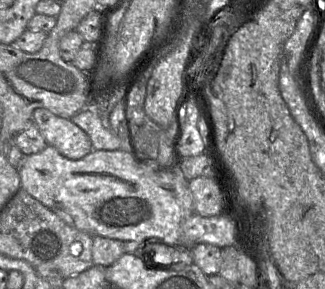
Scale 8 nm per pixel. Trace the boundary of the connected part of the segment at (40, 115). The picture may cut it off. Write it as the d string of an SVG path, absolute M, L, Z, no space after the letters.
M44 108L33 112L33 122L47 145L55 147L64 157L78 160L93 151L89 136L70 119L56 116Z

